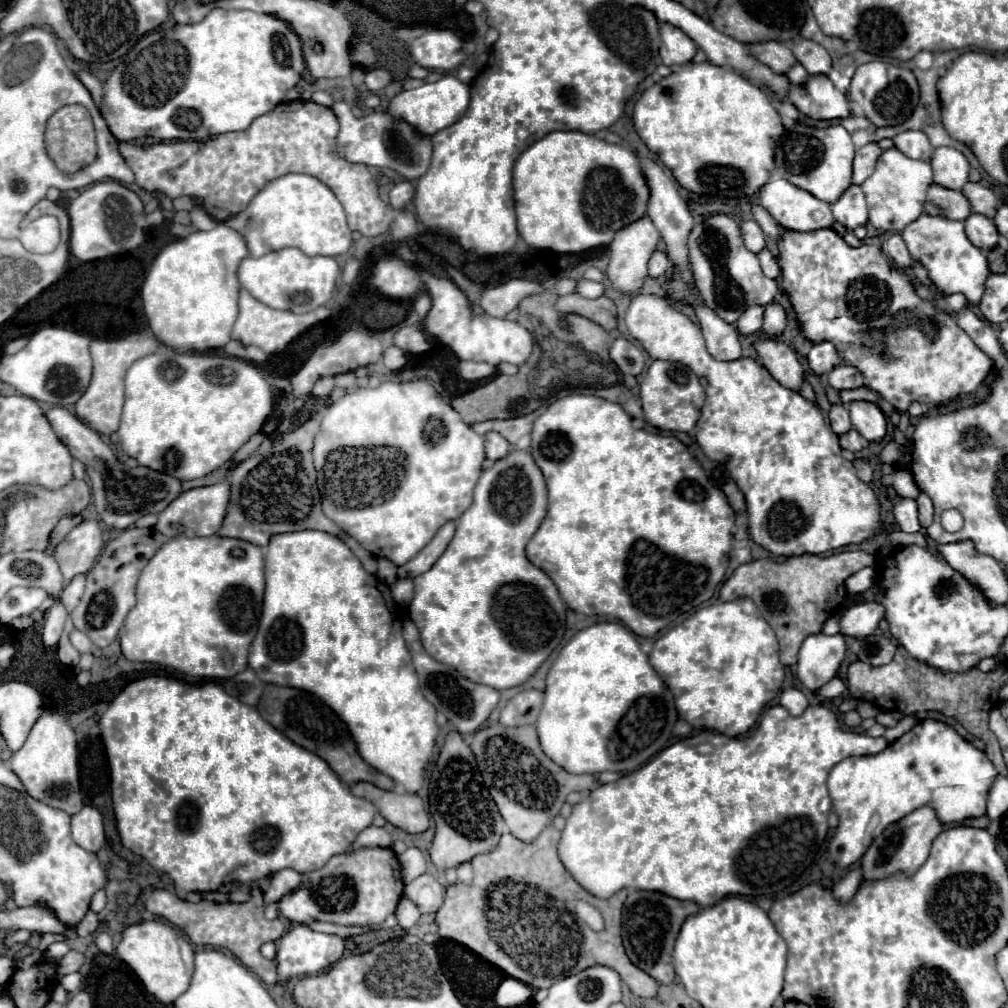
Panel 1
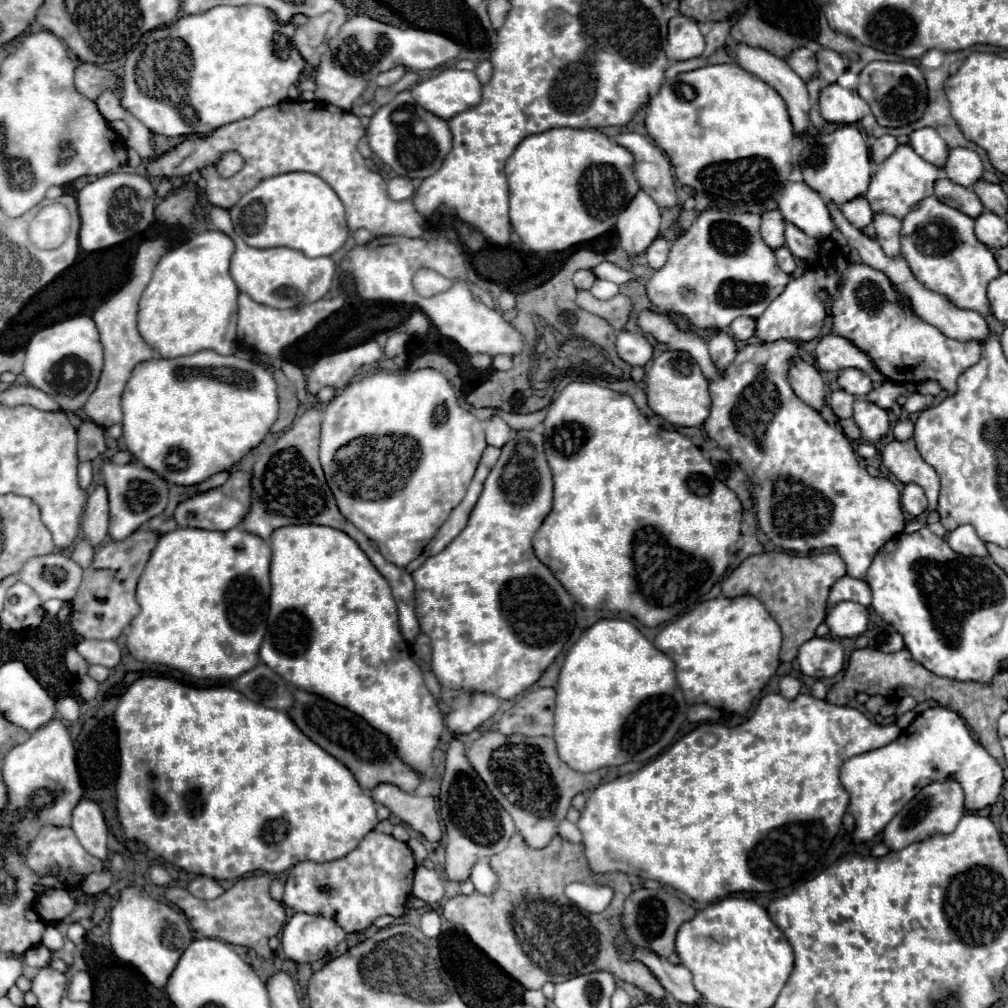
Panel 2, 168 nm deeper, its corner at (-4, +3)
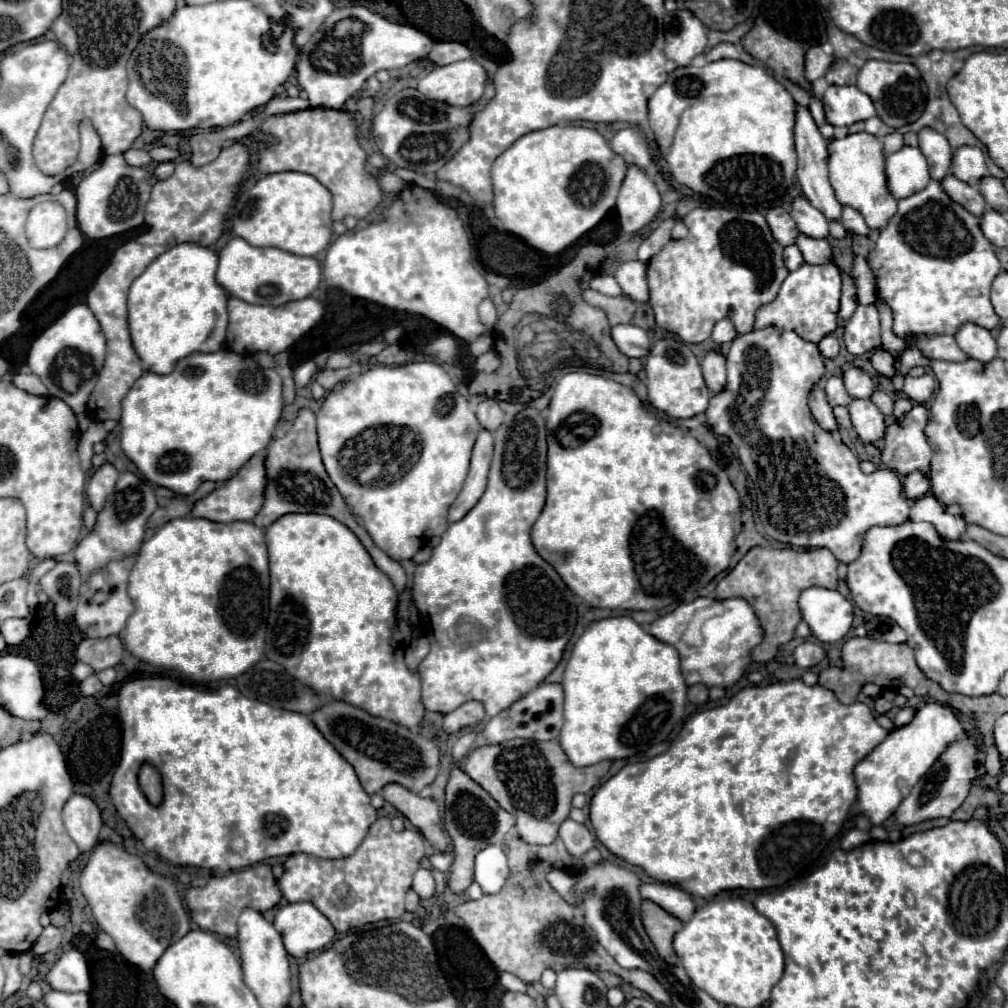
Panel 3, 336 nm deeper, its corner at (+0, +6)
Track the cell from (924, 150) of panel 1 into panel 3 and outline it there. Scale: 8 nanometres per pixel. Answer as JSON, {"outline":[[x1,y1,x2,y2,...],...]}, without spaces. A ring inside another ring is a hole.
{"outline":[[922,128,918,132,918,142,920,142,922,154,926,156,926,160,930,164,930,178,942,180,946,174,950,174,954,150,948,144,946,136,932,128]]}

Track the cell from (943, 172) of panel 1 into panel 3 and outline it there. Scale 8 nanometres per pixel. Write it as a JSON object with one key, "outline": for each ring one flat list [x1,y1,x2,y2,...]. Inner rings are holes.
{"outline":[[976,146,958,148,952,158,952,174,970,186,978,186,978,182,988,174,982,150]]}

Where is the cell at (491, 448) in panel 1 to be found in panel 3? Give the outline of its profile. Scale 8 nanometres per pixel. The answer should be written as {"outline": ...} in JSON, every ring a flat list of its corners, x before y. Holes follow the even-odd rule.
{"outline":[[494,398,482,400,478,404,478,408,476,408,476,416,478,416,480,426,490,430,490,432,494,432,504,422,504,412,498,406,498,400,494,400]]}

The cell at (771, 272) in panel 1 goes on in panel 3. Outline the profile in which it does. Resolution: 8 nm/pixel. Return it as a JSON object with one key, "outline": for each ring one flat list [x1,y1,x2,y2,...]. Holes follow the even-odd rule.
{"outline":[[786,246,784,248,784,260,786,260,786,268,788,270,796,270,798,266,804,264,804,258,802,258,798,246]]}

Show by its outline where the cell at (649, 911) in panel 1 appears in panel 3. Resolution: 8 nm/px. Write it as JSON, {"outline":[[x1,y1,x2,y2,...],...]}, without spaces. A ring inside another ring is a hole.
{"outline":[[644,900,642,904,642,922,644,928,652,940,652,944,656,946,658,954,668,962,668,964,676,964,678,958,672,950,672,940,674,934,682,928,682,922,674,916,670,916,666,910,662,910,658,904]]}

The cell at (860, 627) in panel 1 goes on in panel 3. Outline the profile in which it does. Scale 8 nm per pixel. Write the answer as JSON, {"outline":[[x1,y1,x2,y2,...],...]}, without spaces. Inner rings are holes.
{"outline":[[812,586,802,590,798,604,802,620,820,642,838,642,852,628,852,604,838,590]]}

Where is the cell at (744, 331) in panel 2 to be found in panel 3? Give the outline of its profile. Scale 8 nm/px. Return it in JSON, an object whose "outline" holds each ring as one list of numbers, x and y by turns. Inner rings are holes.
{"outline":[[728,318,716,322,710,340,714,340,716,344,724,344,724,342,732,342,734,338,736,338,736,330,734,330,734,324]]}

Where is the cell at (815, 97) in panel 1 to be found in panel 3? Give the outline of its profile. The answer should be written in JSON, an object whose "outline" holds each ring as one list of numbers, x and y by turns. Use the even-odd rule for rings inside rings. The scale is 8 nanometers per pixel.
{"outline":[[830,86,822,98,822,104,826,120,838,128,846,128,858,120,876,116,872,100,856,86]]}

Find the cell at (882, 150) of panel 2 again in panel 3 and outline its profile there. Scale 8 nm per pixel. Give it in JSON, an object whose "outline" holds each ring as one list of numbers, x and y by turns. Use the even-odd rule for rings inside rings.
{"outline":[[892,132,892,134,886,134,882,138,882,144,884,144,886,154,892,154,892,152,896,152,896,150,900,150,904,146,904,138,902,138,900,132]]}

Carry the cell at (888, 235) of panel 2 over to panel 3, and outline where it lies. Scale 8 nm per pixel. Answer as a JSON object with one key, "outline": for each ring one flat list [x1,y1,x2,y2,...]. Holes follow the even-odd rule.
{"outline":[[868,132,848,134,844,138,828,142,828,152,830,184,834,188,838,202,842,206,852,206,854,210,860,210,870,228,882,230,888,224,888,220,896,214,896,200,892,198,886,186,886,156,882,140]]}

